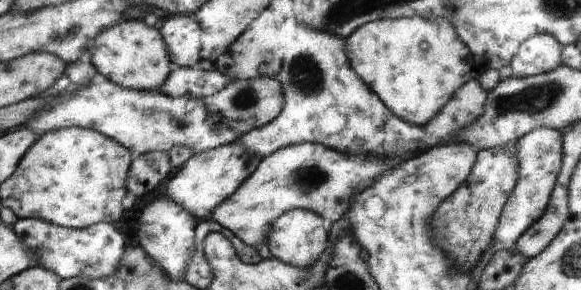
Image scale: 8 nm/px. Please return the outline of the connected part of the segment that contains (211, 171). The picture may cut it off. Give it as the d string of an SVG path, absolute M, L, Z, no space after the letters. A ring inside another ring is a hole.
M238 141L201 154L192 154L181 168L170 175L169 182L165 184L164 196L185 208L185 212L203 220L217 204L223 203L243 186L245 180L260 166L260 162L261 159L249 154L245 146Z

